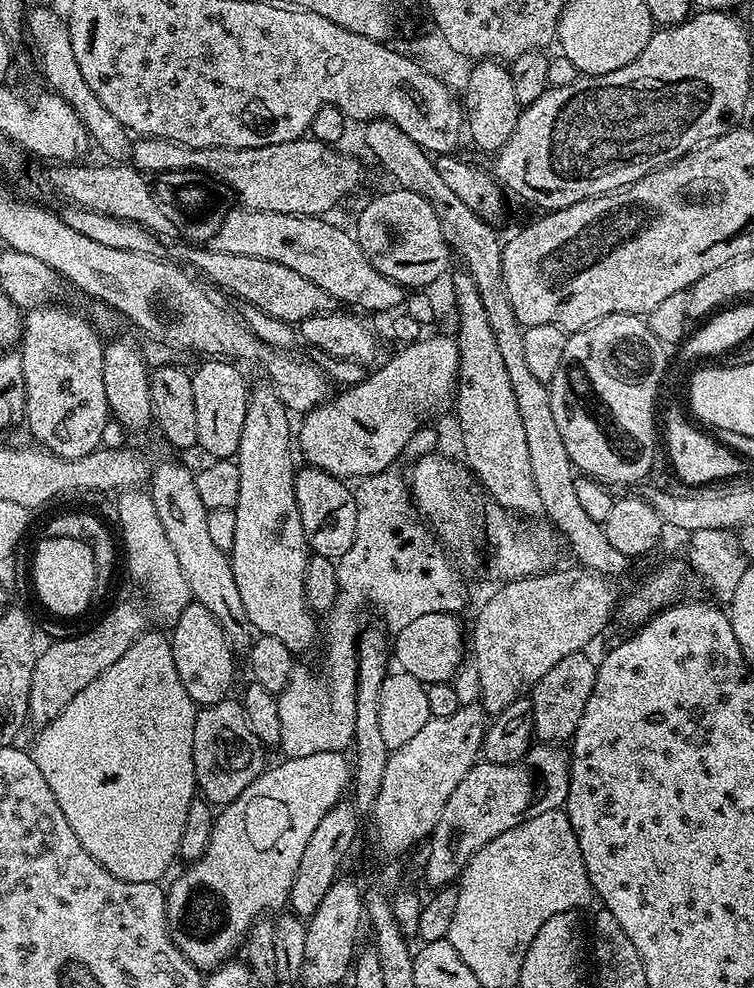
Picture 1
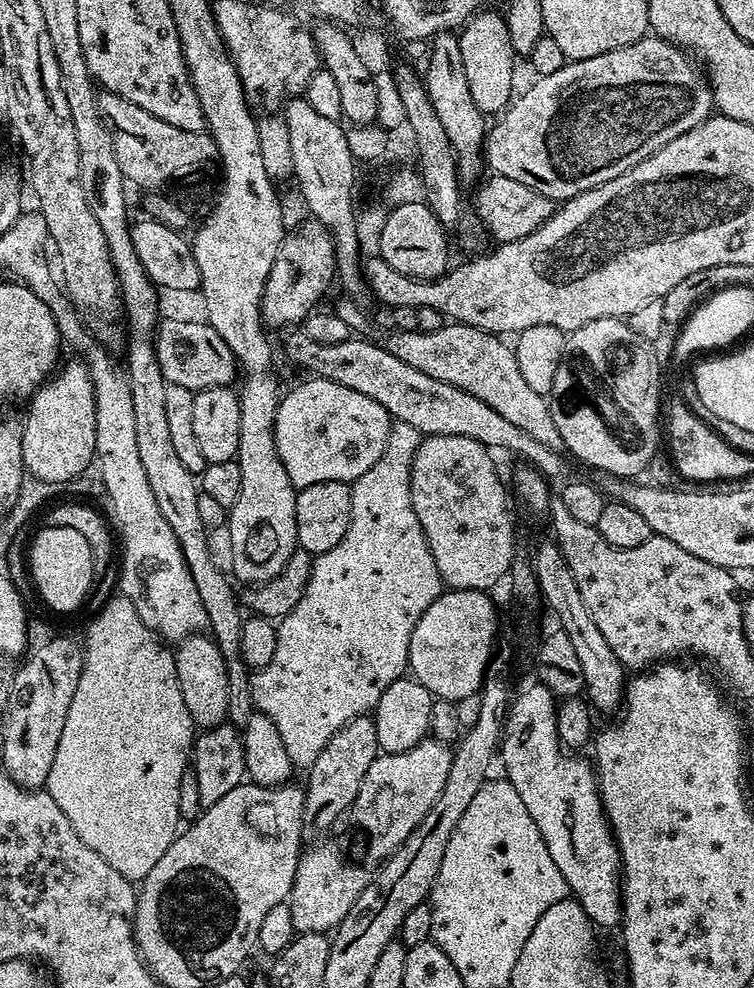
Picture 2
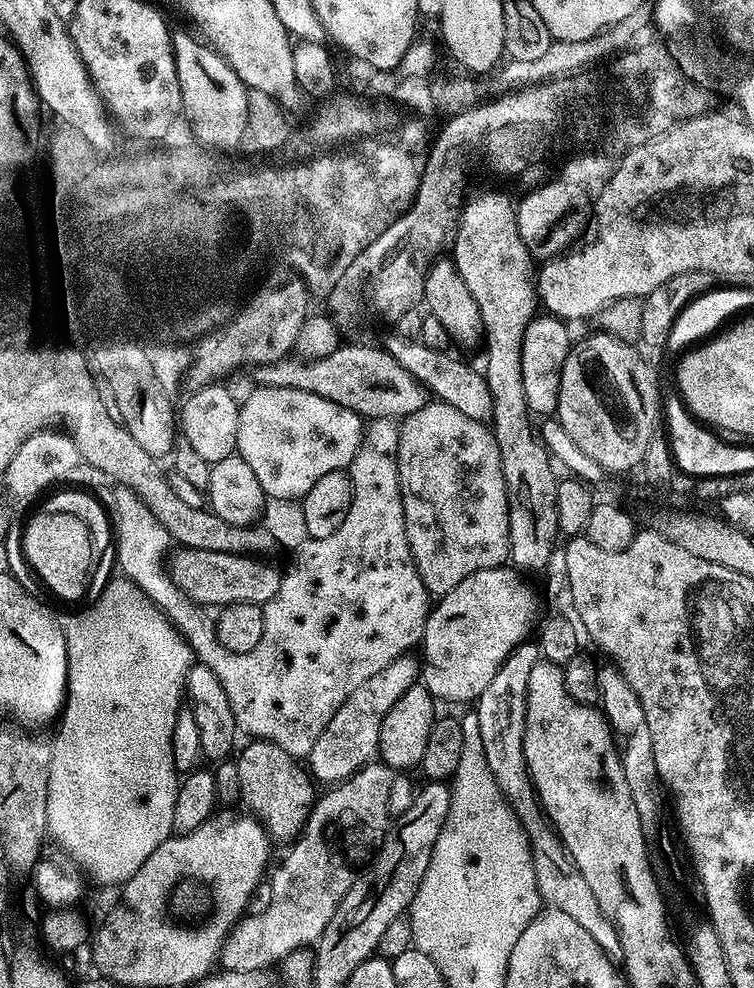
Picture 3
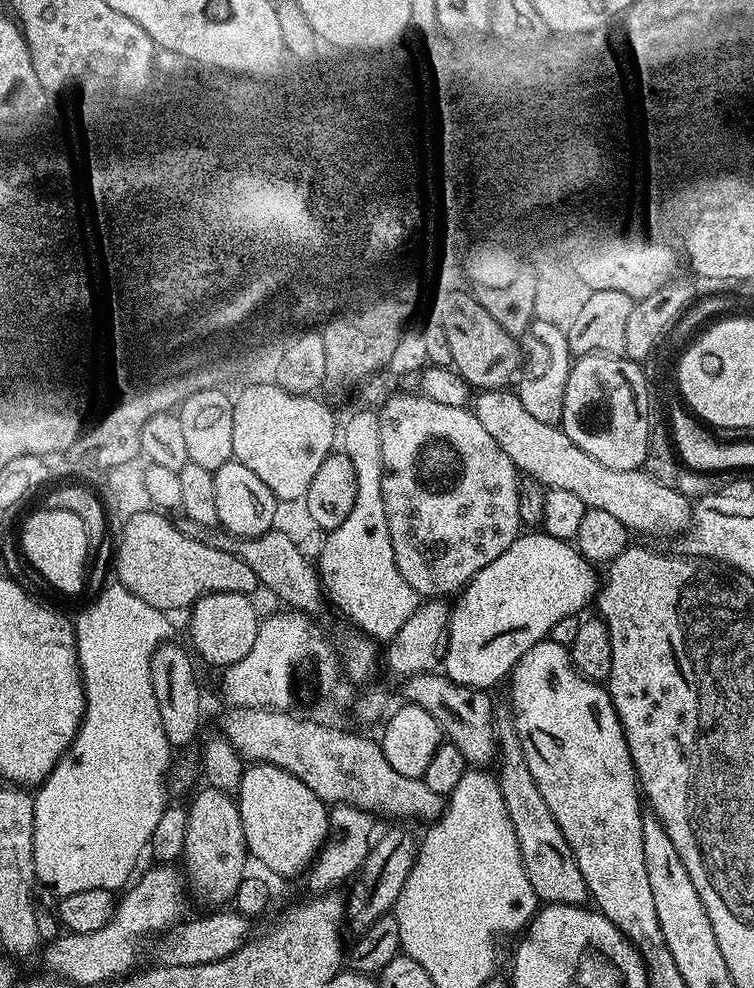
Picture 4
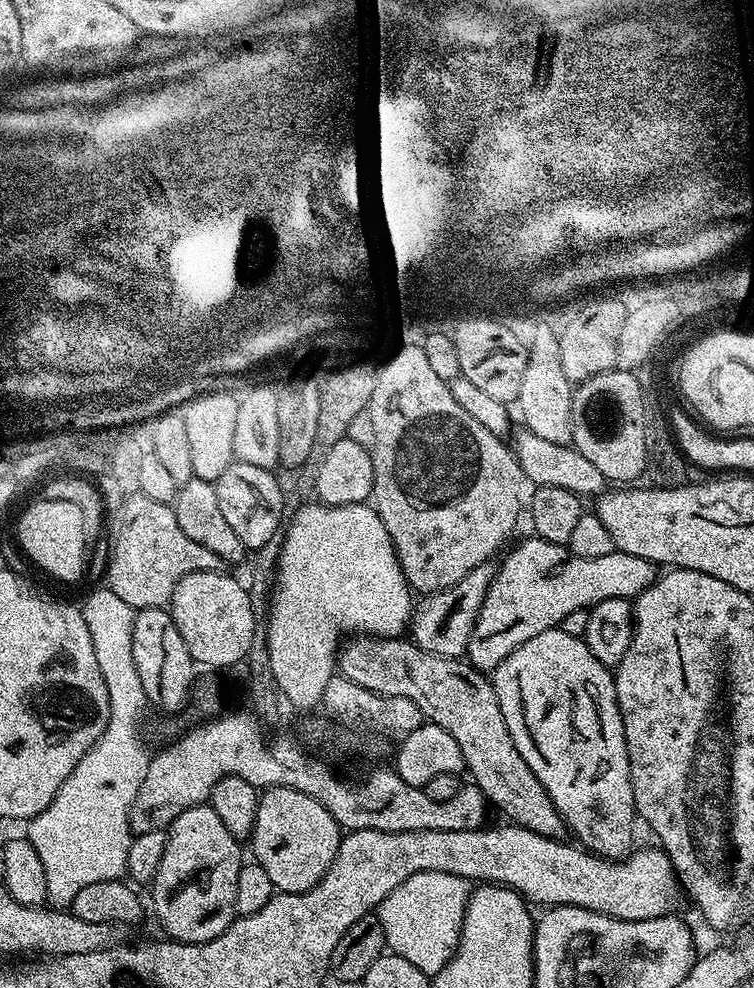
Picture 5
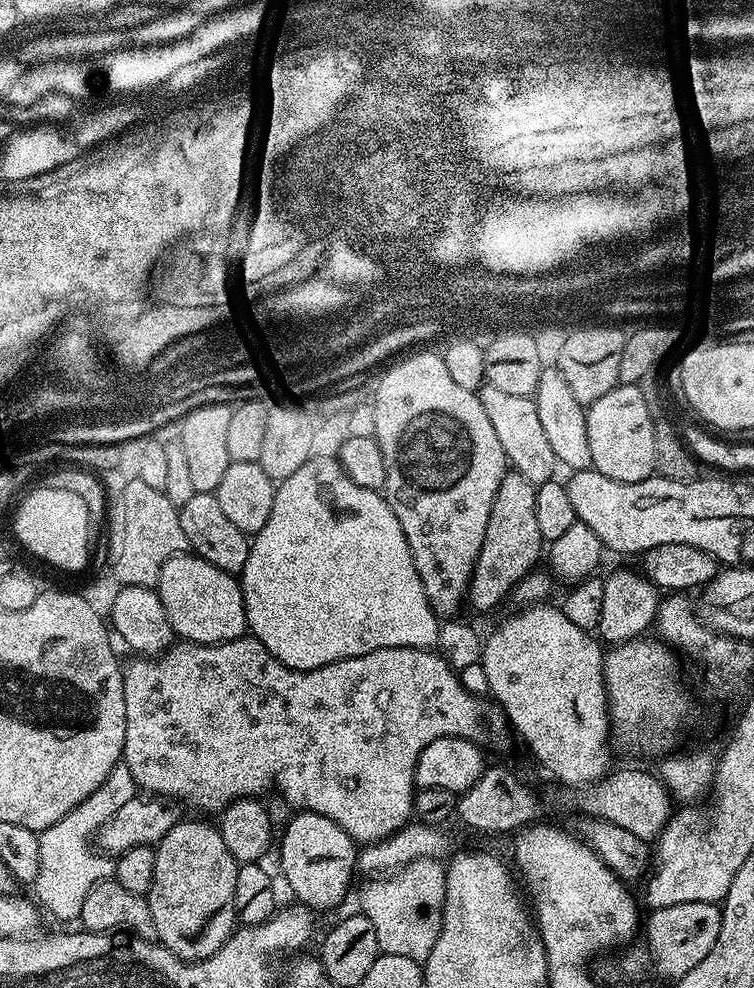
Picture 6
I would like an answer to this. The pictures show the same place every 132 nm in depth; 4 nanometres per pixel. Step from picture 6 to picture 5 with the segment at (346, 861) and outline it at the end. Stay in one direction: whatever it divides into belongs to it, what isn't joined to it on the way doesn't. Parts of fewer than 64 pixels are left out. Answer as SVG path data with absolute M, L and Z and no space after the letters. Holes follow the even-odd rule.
M279 786L263 789L259 793L250 845L252 844L252 852L256 855L253 856L255 863L260 864L262 870L266 870L276 892L309 892L330 870L338 854L341 839L342 829L330 814L330 810L326 810L322 802L310 798L310 794Z

